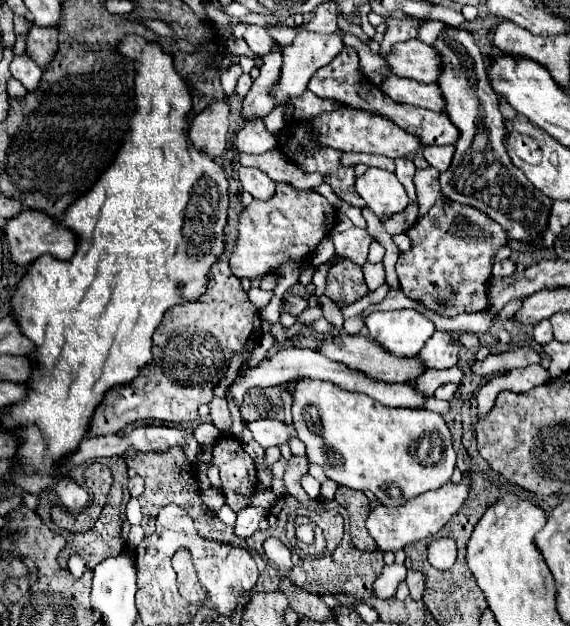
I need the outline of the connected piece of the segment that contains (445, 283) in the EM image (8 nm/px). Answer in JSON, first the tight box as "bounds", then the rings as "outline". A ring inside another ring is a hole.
{"bounds":[396,198,508,318],"outline":[[[444,198],[438,200],[426,216],[420,216],[406,236],[410,238],[412,248],[400,254],[396,274],[400,288],[408,298],[424,304],[428,310],[444,318],[488,310],[492,258],[508,240],[500,224],[472,206]]]}

